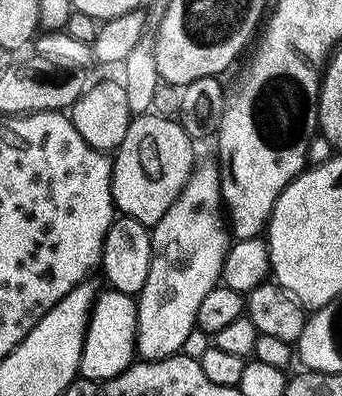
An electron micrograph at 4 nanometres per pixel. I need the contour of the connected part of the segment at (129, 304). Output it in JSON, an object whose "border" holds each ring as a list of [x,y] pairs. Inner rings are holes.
{"border":[[[99,291],[94,309],[90,311],[90,324],[86,328],[84,346],[78,367],[83,380],[107,380],[118,376],[136,360],[134,339],[138,329],[137,299],[123,292]]]}

